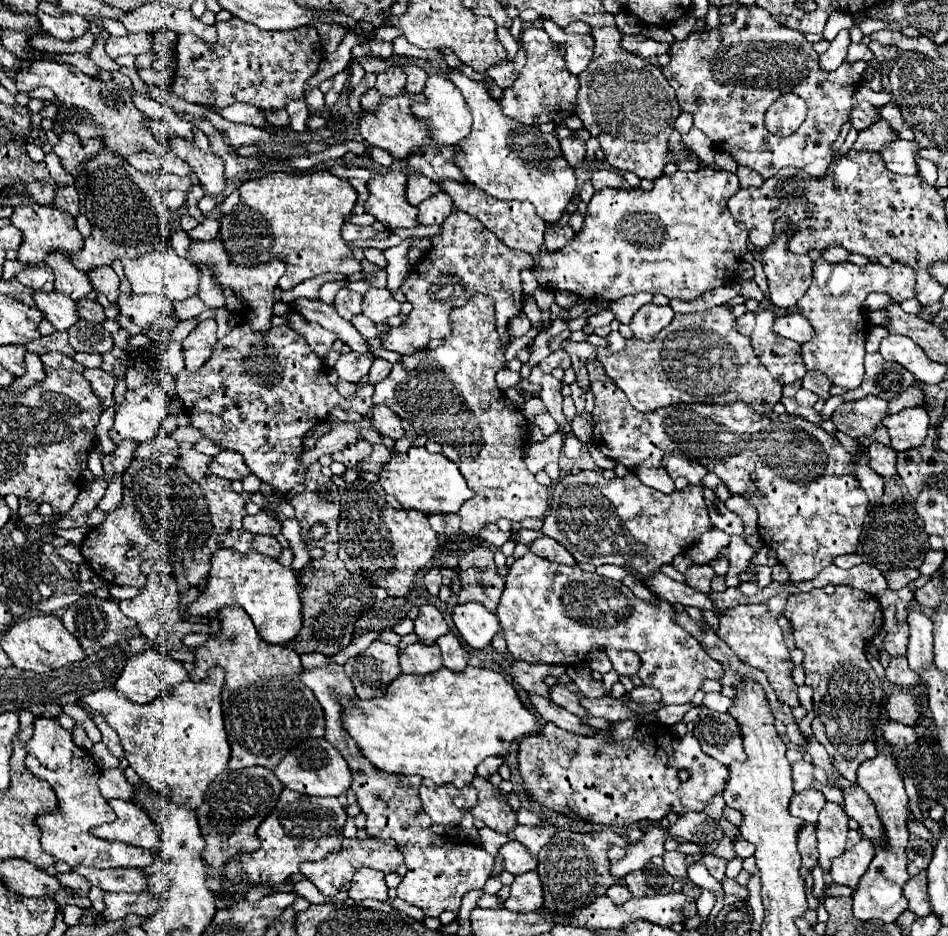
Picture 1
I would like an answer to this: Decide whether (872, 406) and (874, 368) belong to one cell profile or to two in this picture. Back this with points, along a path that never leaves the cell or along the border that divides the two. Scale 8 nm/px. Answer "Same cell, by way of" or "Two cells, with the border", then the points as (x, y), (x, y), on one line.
Two cells, with the border (831, 419), (835, 413), (835, 410), (841, 404), (844, 404), (846, 401), (860, 400), (861, 398), (870, 395), (878, 396), (880, 399), (888, 401)

